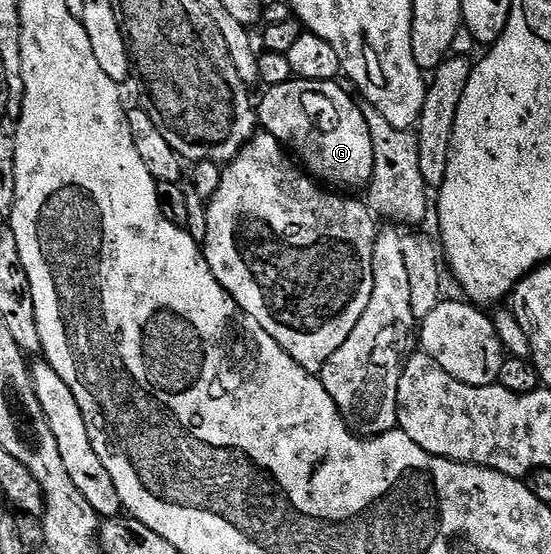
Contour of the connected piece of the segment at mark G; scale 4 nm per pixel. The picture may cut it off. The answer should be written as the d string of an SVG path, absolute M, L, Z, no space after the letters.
M294 78L284 84L269 87L265 91L266 95L256 102L258 126L265 133L276 136L278 142L293 151L297 161L319 183L334 188L366 188L370 185L374 171L368 120L364 120L361 105L357 101L354 103L355 95L345 85L338 85L337 81L313 82Z

